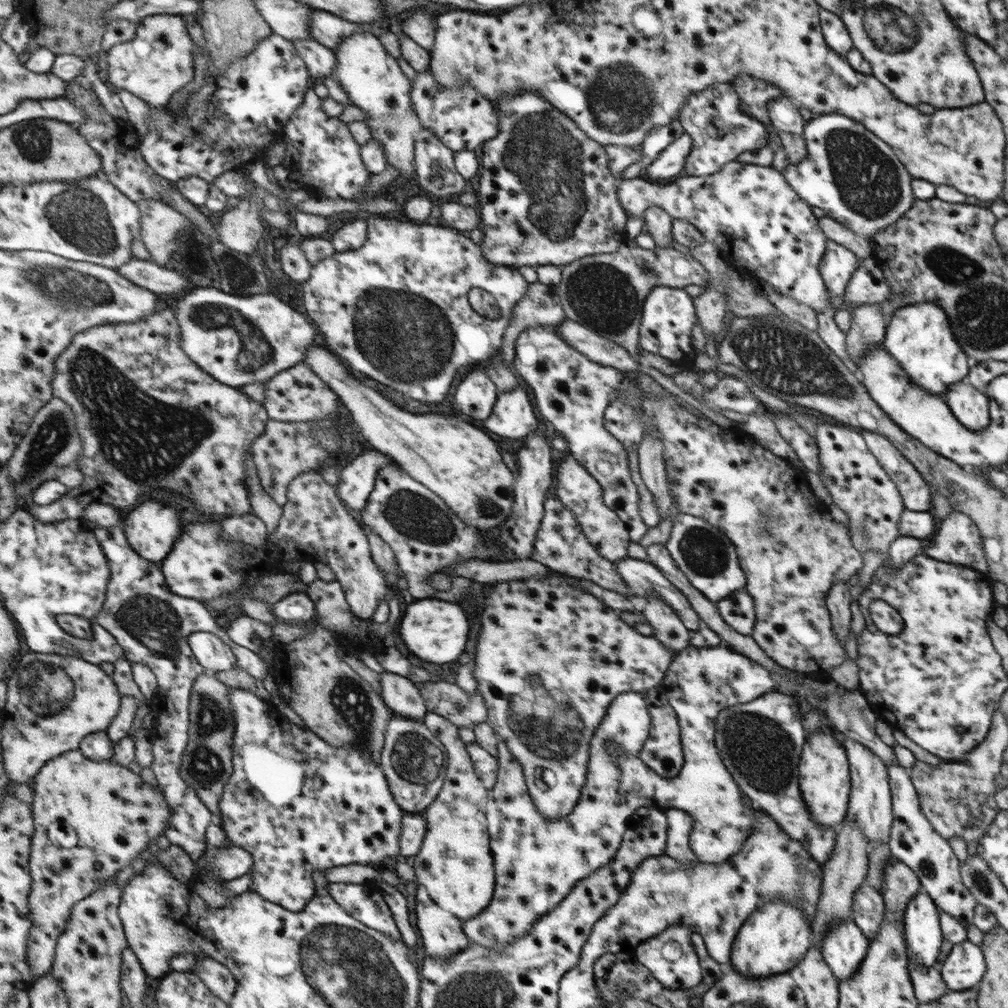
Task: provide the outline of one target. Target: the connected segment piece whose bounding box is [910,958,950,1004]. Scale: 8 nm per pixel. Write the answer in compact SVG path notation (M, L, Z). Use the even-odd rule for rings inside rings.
M912 960L910 961L911 981L914 983L915 996L919 1003L927 1004L941 998L950 991L937 970L930 966L921 966Z

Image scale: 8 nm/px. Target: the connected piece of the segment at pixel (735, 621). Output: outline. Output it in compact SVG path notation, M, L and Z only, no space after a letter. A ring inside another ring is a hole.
M735 591L717 602L718 613L734 631L751 636L755 629L755 599L749 592Z

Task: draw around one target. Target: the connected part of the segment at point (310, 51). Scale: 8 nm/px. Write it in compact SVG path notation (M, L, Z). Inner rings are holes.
M315 39L296 40L295 46L300 50L311 70L312 78L334 77L338 63L338 54Z

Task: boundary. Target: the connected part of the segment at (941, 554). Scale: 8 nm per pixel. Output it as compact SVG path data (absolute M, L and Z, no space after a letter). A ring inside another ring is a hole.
M953 511L940 524L940 529L931 537L930 546L926 546L923 553L929 558L939 559L941 562L956 563L957 565L970 566L972 570L988 572L986 549L983 547L982 535L978 526L962 512Z

